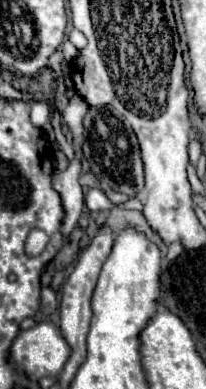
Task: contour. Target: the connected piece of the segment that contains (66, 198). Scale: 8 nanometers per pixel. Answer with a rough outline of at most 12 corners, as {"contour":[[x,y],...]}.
{"contour":[[81,162],[53,172],[53,188],[61,196],[65,216],[63,238],[77,226],[83,192],[77,182]]}

